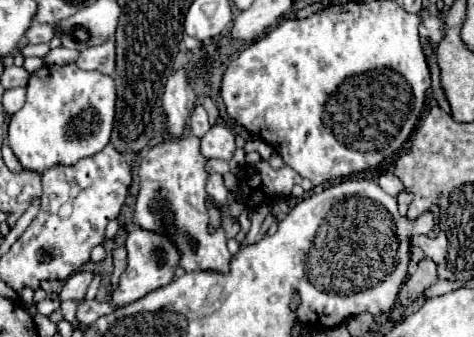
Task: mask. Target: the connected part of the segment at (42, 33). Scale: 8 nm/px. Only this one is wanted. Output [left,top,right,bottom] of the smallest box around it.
[25,22,53,44]

